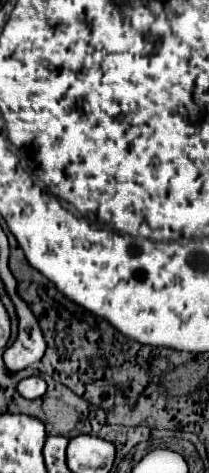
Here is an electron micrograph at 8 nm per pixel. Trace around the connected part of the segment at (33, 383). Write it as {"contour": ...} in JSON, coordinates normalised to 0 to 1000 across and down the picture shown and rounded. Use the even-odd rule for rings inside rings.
{"contour":[[[134,797],[77,814],[77,827],[124,844],[191,844],[220,831],[220,810],[191,797]]]}

